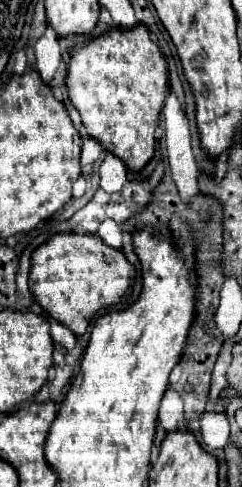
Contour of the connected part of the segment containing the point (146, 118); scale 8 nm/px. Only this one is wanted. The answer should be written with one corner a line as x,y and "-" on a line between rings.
135,26
133,30
115,28
101,38
85,42
71,54
67,72
69,98
79,110
89,138
123,160
133,172
143,170
155,154
155,130
167,84
167,62
145,26

